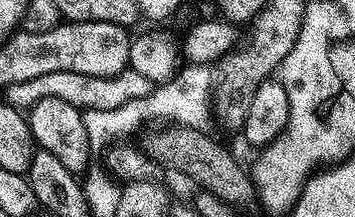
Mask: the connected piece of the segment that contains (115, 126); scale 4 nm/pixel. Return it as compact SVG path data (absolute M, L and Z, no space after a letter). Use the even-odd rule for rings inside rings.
M186 64L184 68L178 68L170 80L160 84L143 99L131 99L123 107L93 113L88 122L90 146L97 147L104 137L109 137L112 133L135 132L141 125L141 117L146 117L149 121L178 121L181 124L178 126L185 131L208 130L209 108L214 108L215 105L214 70L208 65Z

